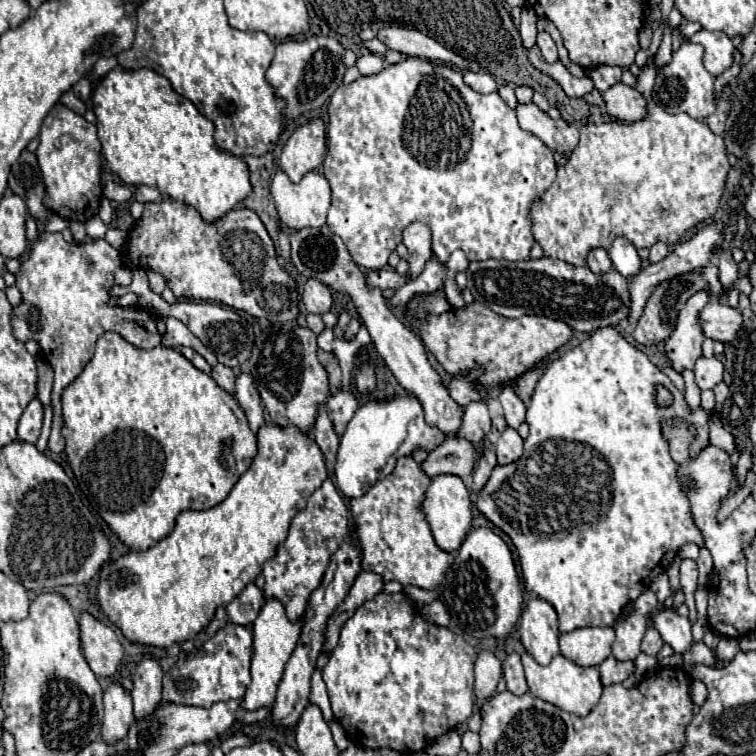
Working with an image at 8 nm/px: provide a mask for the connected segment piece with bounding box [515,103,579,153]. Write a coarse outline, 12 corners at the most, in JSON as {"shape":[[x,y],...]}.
{"shape":[[517,103],[521,129],[537,135],[549,149],[569,153],[579,131],[553,121],[535,103]]}

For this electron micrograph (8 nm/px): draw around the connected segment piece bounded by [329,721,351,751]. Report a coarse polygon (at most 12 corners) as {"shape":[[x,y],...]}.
{"shape":[[337,721],[329,723],[335,745],[343,751],[349,747],[349,737]]}

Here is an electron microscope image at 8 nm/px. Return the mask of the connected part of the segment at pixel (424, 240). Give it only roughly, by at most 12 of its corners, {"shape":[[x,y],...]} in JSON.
{"shape":[[411,223],[403,231],[409,271],[417,277],[431,251],[431,229]]}

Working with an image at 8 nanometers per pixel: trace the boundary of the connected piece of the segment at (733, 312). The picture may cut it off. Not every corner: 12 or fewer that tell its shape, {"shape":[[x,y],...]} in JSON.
{"shape":[[709,301],[699,313],[705,337],[731,341],[741,329],[741,313]]}

